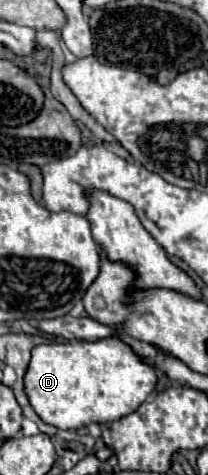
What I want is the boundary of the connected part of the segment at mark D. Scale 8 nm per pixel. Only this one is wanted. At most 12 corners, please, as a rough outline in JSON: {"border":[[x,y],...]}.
{"border":[[118,334],[42,344],[36,414],[76,430],[138,408],[156,368]]}

